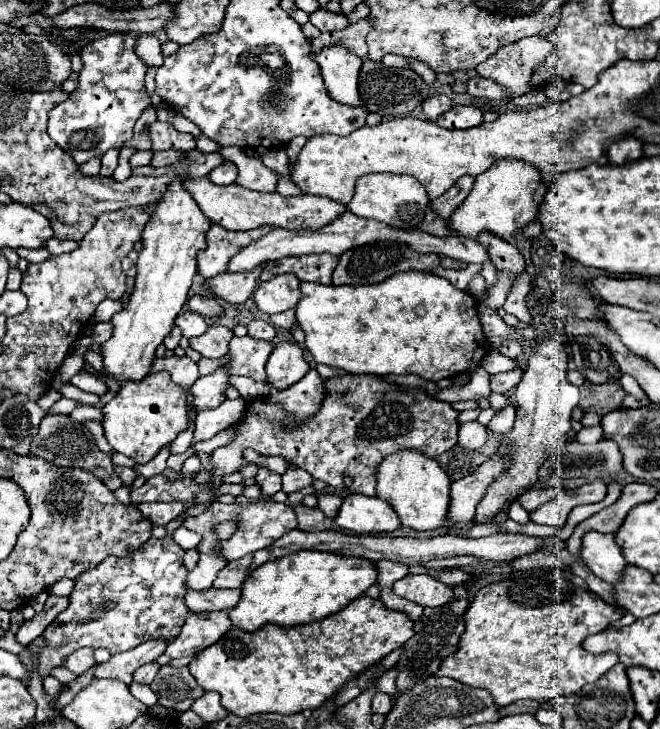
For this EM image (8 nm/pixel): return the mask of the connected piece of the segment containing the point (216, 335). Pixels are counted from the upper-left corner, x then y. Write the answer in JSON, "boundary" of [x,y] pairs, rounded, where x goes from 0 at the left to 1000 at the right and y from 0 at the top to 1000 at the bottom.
{"boundary":[[[318,446],[315,454],[303,462],[291,462],[288,465],[288,476],[297,479],[306,490],[318,490],[318,492],[333,492],[345,484],[345,471],[355,462],[352,451],[339,449],[339,446]]]}

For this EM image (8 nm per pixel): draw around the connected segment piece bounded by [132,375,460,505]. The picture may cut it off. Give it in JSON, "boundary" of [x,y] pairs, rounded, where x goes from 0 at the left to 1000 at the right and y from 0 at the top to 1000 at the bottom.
{"boundary":[[[518,514],[494,523],[497,542],[485,564],[455,586],[430,586],[418,583],[418,578],[430,575],[433,567],[400,547],[388,547],[376,553],[376,564],[370,575],[361,580],[361,599],[345,613],[330,613],[318,630],[324,635],[324,663],[321,665],[297,665],[294,657],[258,660],[245,652],[236,652],[218,663],[212,671],[200,671],[200,690],[221,687],[285,687],[297,684],[300,690],[321,690],[330,684],[327,671],[336,665],[336,652],[361,646],[373,638],[367,621],[370,616],[385,616],[391,621],[427,624],[439,632],[439,638],[464,643],[476,657],[491,660],[509,674],[521,674],[521,654],[533,654],[530,676],[570,679],[570,641],[573,635],[606,616],[633,616],[648,627],[664,627],[667,621],[685,616],[694,608],[694,564],[685,561],[682,553],[667,553],[652,547],[639,534],[609,531],[597,534],[594,525],[567,517],[567,514]]]}

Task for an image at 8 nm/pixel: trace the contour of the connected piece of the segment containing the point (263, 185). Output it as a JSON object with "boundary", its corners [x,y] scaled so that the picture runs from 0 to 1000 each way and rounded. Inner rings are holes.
{"boundary":[[[333,202],[330,204],[333,213],[348,213],[345,218],[358,224],[361,229],[361,246],[358,254],[370,257],[370,259],[382,259],[382,262],[415,262],[418,251],[421,251],[421,240],[415,240],[406,229],[400,229],[394,215],[376,215],[370,210],[370,204],[364,202]]]}

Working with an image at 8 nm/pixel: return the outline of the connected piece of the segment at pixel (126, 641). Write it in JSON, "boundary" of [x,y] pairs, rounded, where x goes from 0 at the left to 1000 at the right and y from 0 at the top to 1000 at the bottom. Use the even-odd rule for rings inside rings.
{"boundary":[[[258,734],[248,739],[230,737],[200,764],[161,764],[161,770],[155,770],[145,781],[133,781],[115,794],[106,816],[106,833],[94,838],[64,868],[70,890],[48,896],[36,888],[27,898],[42,929],[48,920],[58,920],[58,926],[70,931],[79,918],[94,915],[97,904],[121,888],[161,888],[173,898],[197,893],[230,877],[264,879],[285,841],[279,827],[282,786],[279,753],[267,748]]]}

